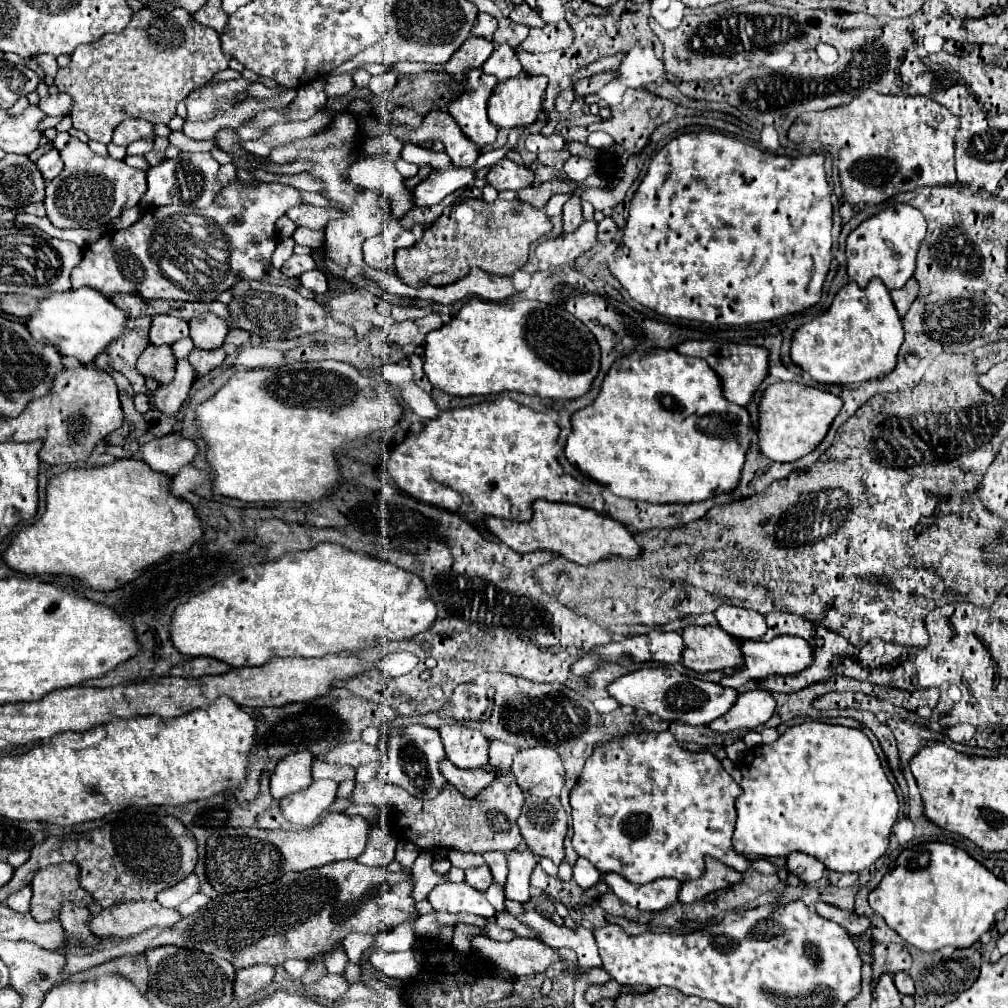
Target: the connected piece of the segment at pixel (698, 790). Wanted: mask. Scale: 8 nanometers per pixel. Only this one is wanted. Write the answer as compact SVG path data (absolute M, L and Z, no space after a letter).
M629 732L625 736L615 736L609 738L607 742L601 742L595 746L593 754L587 758L581 776L577 778L575 786L571 788L571 818L573 818L573 848L579 856L587 858L599 872L617 872L621 876L625 876L627 880L635 882L635 884L647 884L653 882L657 878L677 878L679 882L685 880L693 880L699 878L705 872L705 864L703 864L703 856L709 854L725 864L729 864L731 868L739 872L745 872L749 868L749 860L743 856L739 856L733 848L731 836L733 836L733 826L735 826L735 800L741 794L741 786L723 770L721 762L709 752L709 750L685 750L677 744L677 740L673 738L671 732Z

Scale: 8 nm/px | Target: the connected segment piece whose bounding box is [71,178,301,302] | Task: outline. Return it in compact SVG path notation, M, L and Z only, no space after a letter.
M233 180L227 188L217 194L217 200L205 208L195 210L187 206L163 206L147 210L139 222L125 230L117 230L113 236L103 236L87 246L81 264L71 272L73 288L91 286L103 296L117 292L137 294L141 298L163 298L163 300L191 300L191 302L213 302L221 292L229 290L239 280L259 280L271 268L271 256L277 246L275 222L293 206L299 204L299 192L283 184L245 184Z

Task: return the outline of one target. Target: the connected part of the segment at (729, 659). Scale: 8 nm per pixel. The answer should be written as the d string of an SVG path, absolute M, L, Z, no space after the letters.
M687 626L681 632L685 650L681 664L695 672L711 672L741 666L739 640L719 626Z

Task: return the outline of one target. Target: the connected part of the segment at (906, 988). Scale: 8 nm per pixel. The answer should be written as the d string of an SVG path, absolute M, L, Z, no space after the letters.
M897 972L897 974L893 976L893 982L895 982L895 986L897 986L897 990L899 990L901 994L915 994L915 984L913 984L913 980L909 978L909 974Z

